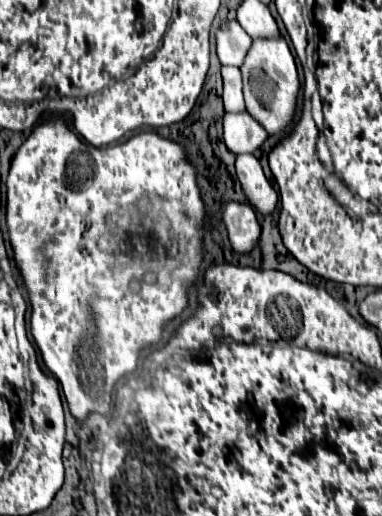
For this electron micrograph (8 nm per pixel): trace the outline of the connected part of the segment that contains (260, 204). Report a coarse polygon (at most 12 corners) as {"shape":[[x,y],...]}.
{"shape":[[236,154],[236,176],[262,214],[276,208],[278,194],[252,154]]}

